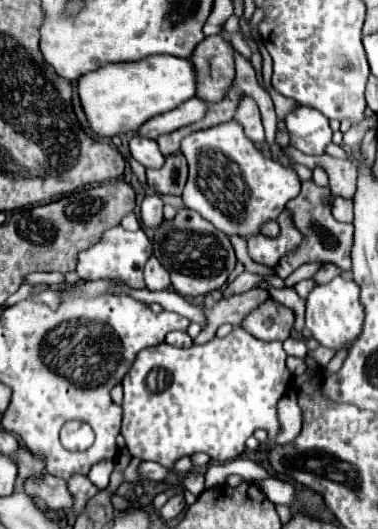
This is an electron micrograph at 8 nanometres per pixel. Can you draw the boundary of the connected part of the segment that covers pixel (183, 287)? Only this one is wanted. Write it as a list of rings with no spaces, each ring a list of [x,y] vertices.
[[[182,208],[174,220],[164,220],[154,230],[154,256],[170,272],[172,286],[180,296],[204,296],[226,284],[236,266],[236,256],[230,238],[206,222],[198,212]]]

